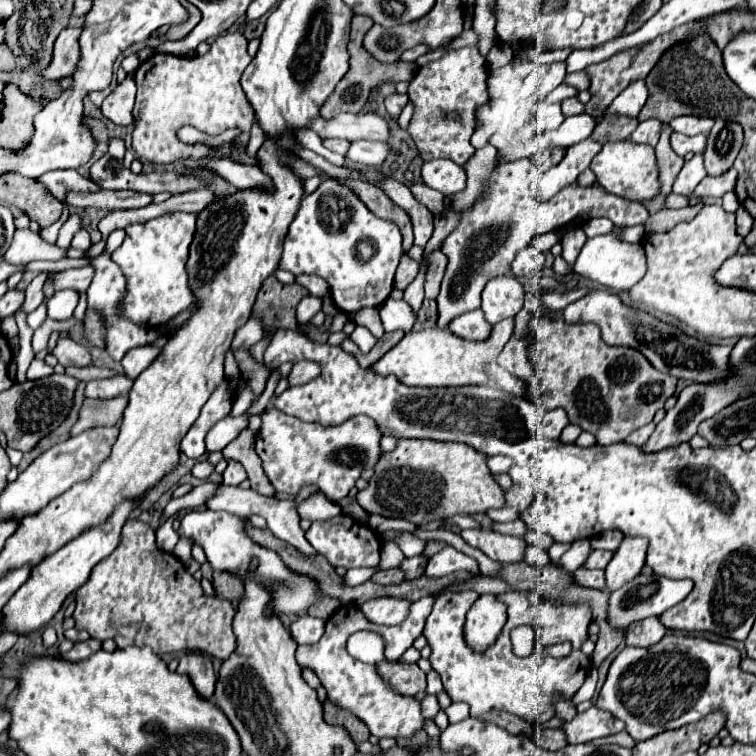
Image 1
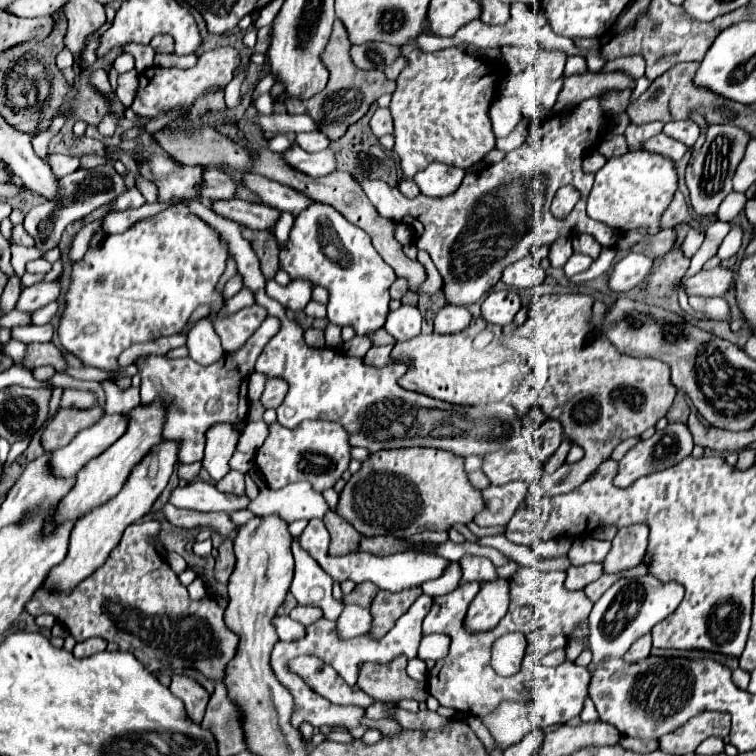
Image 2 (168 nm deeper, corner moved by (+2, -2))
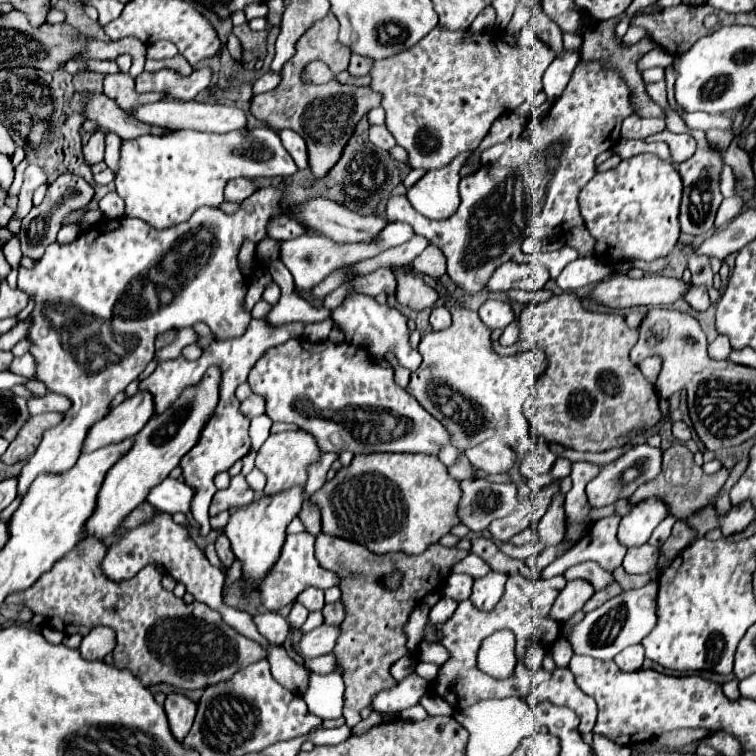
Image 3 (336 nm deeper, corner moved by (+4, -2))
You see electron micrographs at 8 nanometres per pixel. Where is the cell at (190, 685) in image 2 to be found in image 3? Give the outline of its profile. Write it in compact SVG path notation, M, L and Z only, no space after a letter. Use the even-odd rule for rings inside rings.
M171 692L165 700L165 712L167 712L173 736L177 740L183 740L187 736L187 732L191 730L191 724L195 720L197 702L193 702L191 698L187 698L183 694Z

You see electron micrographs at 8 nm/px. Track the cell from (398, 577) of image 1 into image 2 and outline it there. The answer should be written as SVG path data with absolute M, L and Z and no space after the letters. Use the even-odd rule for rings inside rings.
M369 582L357 584L351 594L343 596L343 604L357 604L357 606L367 608L371 604L371 600L373 600L375 594L377 594L377 588L373 584L369 584Z

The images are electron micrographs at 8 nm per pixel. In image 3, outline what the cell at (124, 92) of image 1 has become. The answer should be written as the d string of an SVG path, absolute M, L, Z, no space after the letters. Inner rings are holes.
M93 132L89 142L83 146L83 154L85 154L85 160L89 164L97 164L103 160L105 156L105 134L103 132Z

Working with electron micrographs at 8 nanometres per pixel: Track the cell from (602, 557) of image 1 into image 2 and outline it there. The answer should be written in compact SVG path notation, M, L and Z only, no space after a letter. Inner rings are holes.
M585 564L581 568L573 568L571 566L567 570L565 588L567 590L583 590L587 584L595 582L601 574L603 574L603 566L601 564Z

